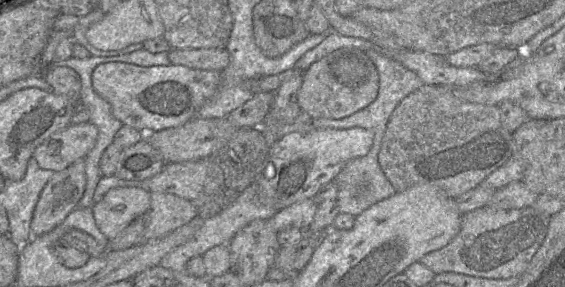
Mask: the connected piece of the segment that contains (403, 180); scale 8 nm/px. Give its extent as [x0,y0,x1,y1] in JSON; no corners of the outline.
[378,85,513,198]

